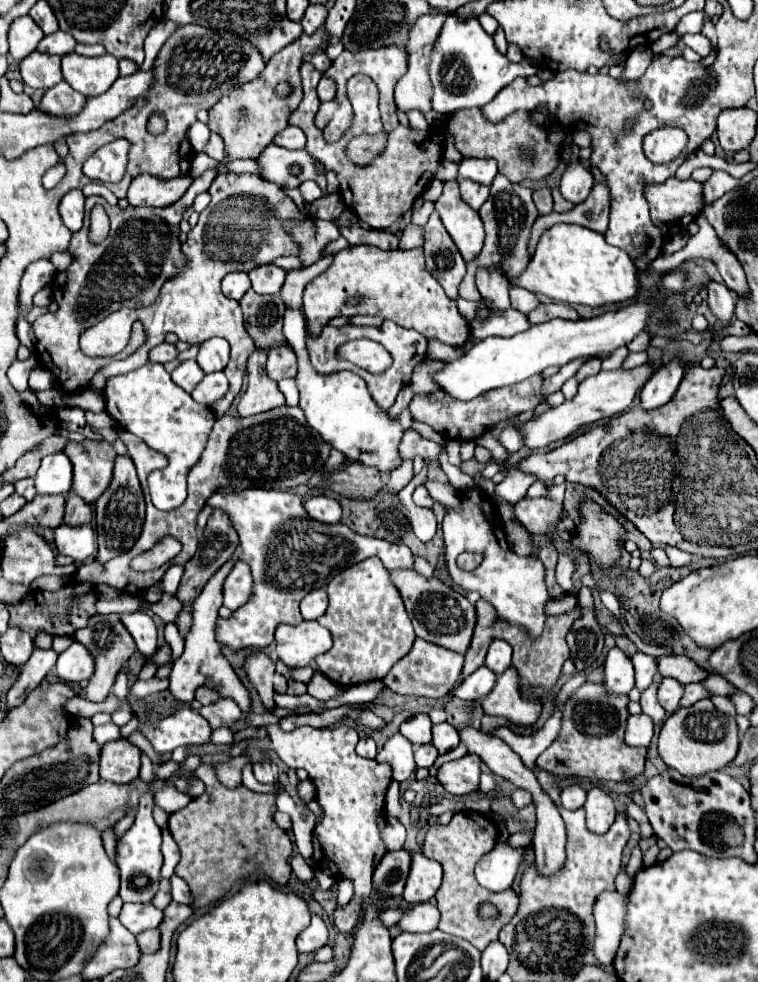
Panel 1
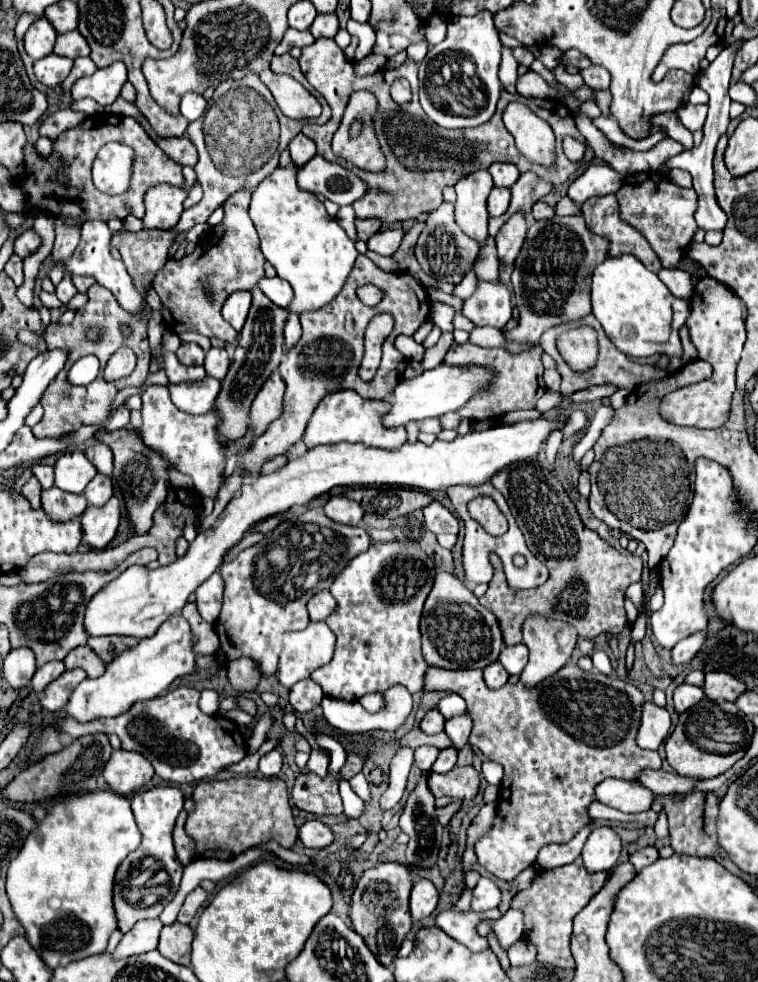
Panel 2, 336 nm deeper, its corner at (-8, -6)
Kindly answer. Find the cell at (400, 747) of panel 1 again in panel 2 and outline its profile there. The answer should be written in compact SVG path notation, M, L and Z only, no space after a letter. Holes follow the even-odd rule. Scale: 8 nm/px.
M423 745L423 747L415 749L415 765L417 765L423 773L427 773L427 771L431 769L431 765L435 763L437 755L439 755L439 749L437 749L437 747L427 747L427 745Z

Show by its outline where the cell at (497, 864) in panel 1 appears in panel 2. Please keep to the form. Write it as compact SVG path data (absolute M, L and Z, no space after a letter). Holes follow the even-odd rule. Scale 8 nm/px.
M481 877L479 883L473 889L473 901L471 901L471 909L475 911L489 911L493 907L497 907L501 901L501 891L499 887L493 883L493 879Z

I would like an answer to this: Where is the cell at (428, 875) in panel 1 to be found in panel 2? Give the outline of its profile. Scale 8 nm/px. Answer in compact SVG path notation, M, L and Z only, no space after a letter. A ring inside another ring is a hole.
M429 879L417 881L411 889L411 917L419 921L431 915L437 907L437 899L439 899L439 891Z

